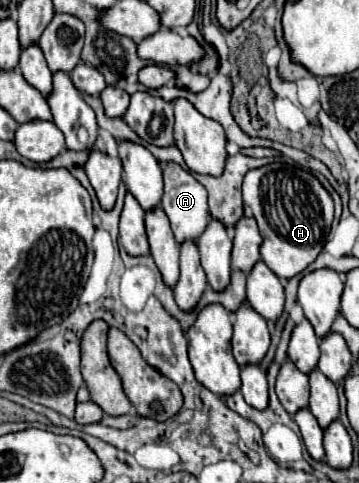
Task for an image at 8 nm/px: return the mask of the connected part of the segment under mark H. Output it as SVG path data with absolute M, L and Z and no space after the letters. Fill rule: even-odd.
M268 164L250 170L244 176L242 198L264 238L260 246L262 260L278 278L290 280L316 260L334 220L334 202L310 172L288 164Z

